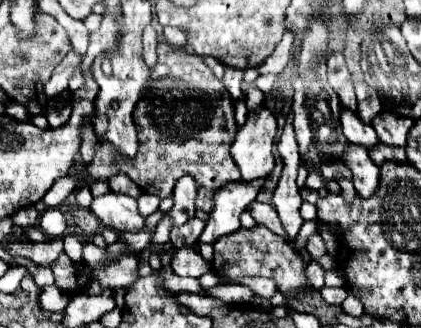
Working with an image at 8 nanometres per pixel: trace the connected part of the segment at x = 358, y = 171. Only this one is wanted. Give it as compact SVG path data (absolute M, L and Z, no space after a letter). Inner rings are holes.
M349 147L343 165L353 173L353 185L357 195L361 199L373 197L379 185L379 167L369 159L369 153L361 151L361 147Z

